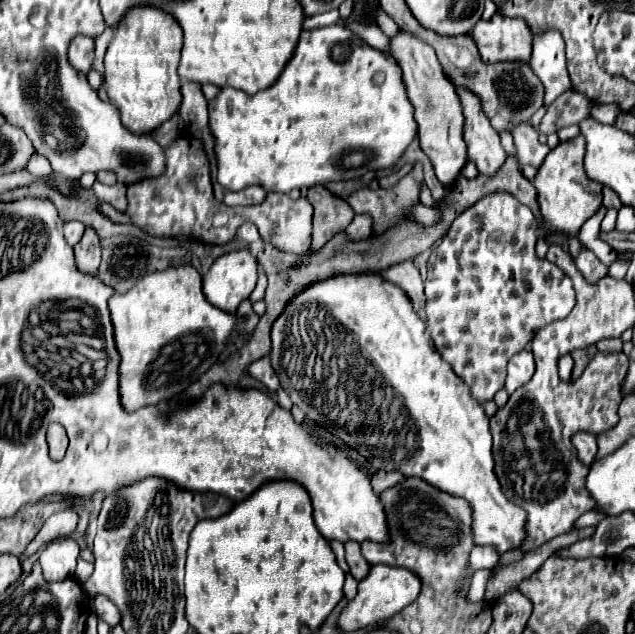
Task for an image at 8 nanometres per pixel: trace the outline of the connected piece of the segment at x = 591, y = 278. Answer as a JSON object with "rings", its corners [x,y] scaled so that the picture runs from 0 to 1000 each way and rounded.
{"rings":[[[918,394],[912,401],[912,407],[906,410],[906,416],[909,416],[912,429],[921,435],[921,442],[931,445],[931,448],[937,448],[937,445],[943,445],[946,438],[956,435],[956,420],[946,416],[940,410],[940,404],[934,397],[928,397],[928,394]]]}

